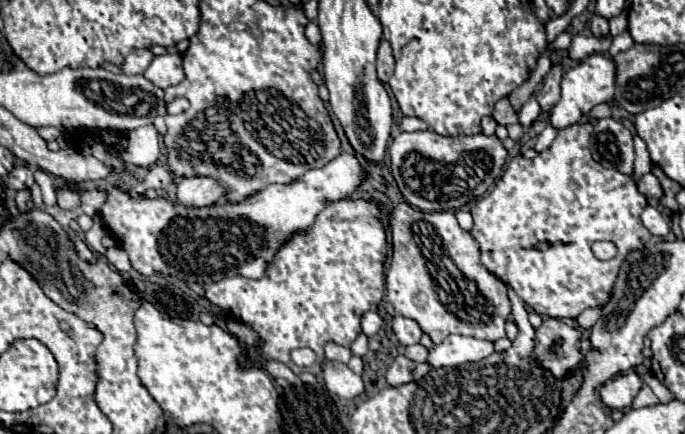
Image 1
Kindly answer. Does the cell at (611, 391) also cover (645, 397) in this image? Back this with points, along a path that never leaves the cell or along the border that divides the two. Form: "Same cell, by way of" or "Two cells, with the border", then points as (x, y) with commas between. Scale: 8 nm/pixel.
Two cells, with the border (631, 407), (632, 402), (636, 397), (636, 394), (638, 394), (638, 392), (642, 389), (643, 383)

